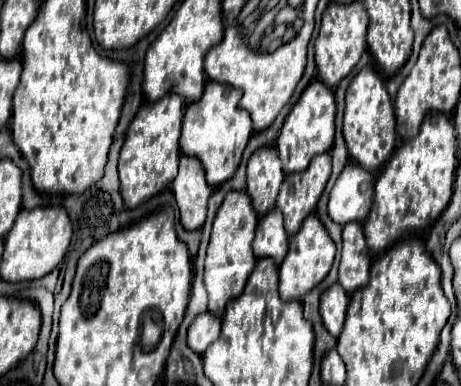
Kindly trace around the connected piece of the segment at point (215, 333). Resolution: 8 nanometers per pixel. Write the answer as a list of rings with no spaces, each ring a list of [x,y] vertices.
[[[210,312],[200,314],[188,330],[188,346],[196,354],[202,354],[220,336],[220,326],[222,322],[218,316],[212,316]]]

